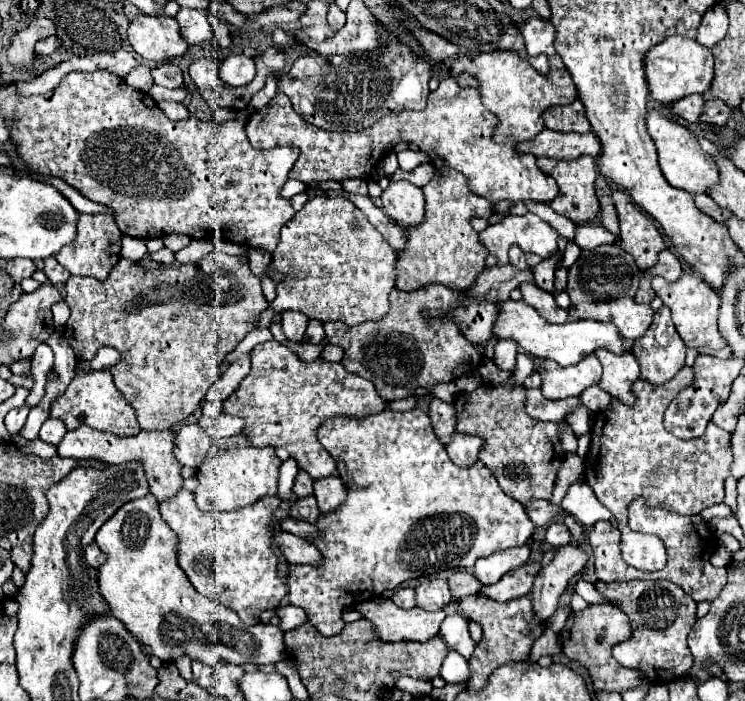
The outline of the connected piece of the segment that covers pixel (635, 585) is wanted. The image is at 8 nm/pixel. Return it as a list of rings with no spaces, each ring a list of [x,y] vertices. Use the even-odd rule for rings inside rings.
[[[632,580],[632,582],[596,582],[596,588],[600,594],[604,594],[610,600],[616,600],[618,606],[630,616],[632,624],[632,638],[626,646],[614,646],[614,658],[626,666],[626,668],[642,668],[646,678],[652,684],[670,684],[676,678],[688,676],[692,656],[686,646],[686,636],[692,630],[696,622],[696,602],[686,596],[686,592],[672,584],[670,580]]]

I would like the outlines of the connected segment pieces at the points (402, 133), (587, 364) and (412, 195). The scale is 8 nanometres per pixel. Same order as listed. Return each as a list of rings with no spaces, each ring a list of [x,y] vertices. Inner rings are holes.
[[[444,78],[440,86],[430,92],[424,110],[402,110],[392,116],[382,116],[376,124],[360,132],[326,132],[308,124],[294,108],[290,98],[278,90],[276,96],[262,108],[256,110],[248,124],[246,136],[254,148],[272,146],[296,146],[300,148],[300,158],[290,170],[290,178],[304,184],[324,182],[324,180],[344,180],[362,178],[368,180],[384,156],[400,142],[414,144],[422,150],[434,168],[448,166],[462,172],[468,178],[470,190],[490,202],[500,200],[536,200],[550,202],[558,194],[554,180],[544,174],[532,154],[516,150],[516,142],[508,140],[504,144],[494,142],[496,116],[484,108],[480,92],[476,88],[460,88],[454,78]],[[374,160],[374,164],[372,164]]]
[[[586,356],[574,366],[540,364],[538,374],[542,376],[542,392],[550,400],[580,396],[588,386],[600,382],[602,364],[596,356]]]
[[[408,180],[390,182],[390,186],[380,196],[384,212],[400,226],[414,226],[422,222],[424,216],[424,194],[422,188]]]

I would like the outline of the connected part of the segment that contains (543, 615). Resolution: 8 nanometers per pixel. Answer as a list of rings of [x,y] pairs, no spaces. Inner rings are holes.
[[[562,546],[556,558],[538,572],[528,598],[534,606],[534,616],[538,620],[548,620],[556,608],[562,590],[568,586],[570,578],[576,576],[588,562],[586,552],[580,546]]]

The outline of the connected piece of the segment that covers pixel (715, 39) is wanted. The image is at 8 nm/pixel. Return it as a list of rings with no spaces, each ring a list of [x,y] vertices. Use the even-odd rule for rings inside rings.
[[[714,6],[714,8],[710,8],[710,12],[706,12],[696,40],[702,42],[704,46],[712,48],[726,36],[726,32],[728,32],[728,14],[722,12],[722,8]]]

